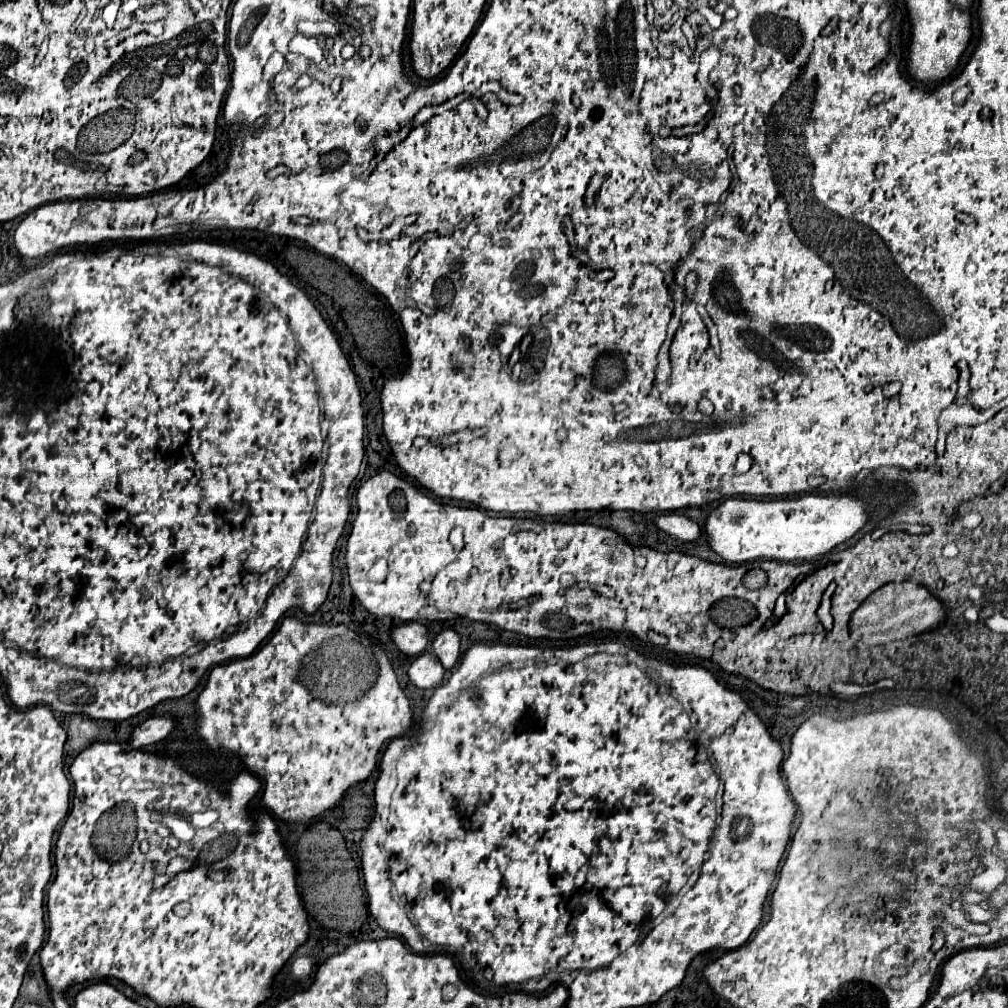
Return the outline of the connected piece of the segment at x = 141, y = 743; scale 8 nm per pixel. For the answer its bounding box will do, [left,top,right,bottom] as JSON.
[130,715,176,747]

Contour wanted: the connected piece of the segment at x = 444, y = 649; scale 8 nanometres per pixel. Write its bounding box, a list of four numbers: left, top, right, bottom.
[432,631,460,669]

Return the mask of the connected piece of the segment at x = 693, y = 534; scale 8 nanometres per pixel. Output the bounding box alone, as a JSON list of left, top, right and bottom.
[656,513,702,541]

